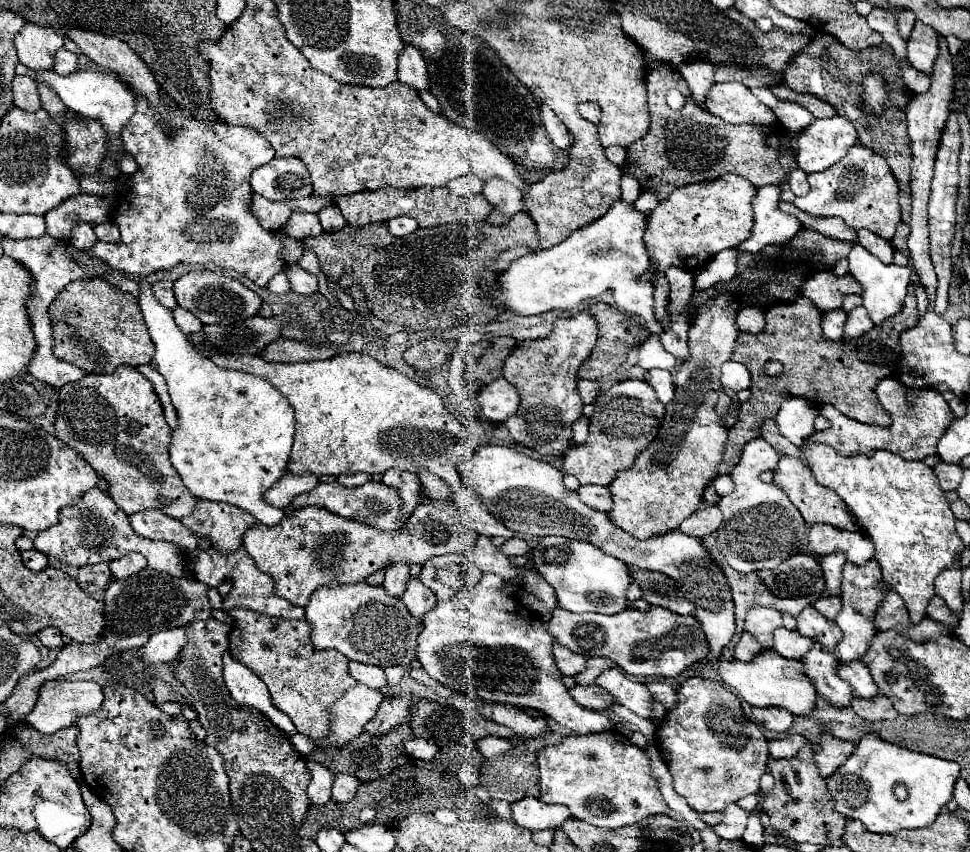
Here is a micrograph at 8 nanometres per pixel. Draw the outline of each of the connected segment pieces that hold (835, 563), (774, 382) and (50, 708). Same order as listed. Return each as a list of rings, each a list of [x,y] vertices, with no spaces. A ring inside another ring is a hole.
[[[843,551],[825,555],[823,561],[821,561],[821,567],[825,571],[825,581],[827,581],[827,587],[829,587],[831,595],[839,595],[843,565],[845,565],[845,553]]]
[[[919,281],[909,283],[907,297],[903,301],[903,309],[883,321],[883,325],[875,325],[869,333],[857,339],[841,339],[829,341],[825,339],[819,323],[819,309],[809,301],[809,297],[799,295],[793,303],[787,305],[773,305],[765,311],[765,329],[759,335],[741,333],[733,351],[733,361],[743,363],[751,371],[751,397],[741,403],[737,421],[733,429],[729,429],[729,441],[723,451],[723,461],[717,467],[717,473],[711,477],[709,485],[719,475],[729,475],[731,469],[739,463],[743,445],[755,437],[759,437],[761,425],[767,419],[775,419],[779,405],[787,397],[803,397],[815,405],[833,405],[843,415],[869,423],[869,425],[891,425],[891,417],[881,409],[877,401],[877,381],[891,375],[897,369],[897,361],[901,361],[899,349],[899,335],[903,329],[909,329],[917,323],[917,299],[915,299],[915,285]],[[767,361],[779,361],[783,371],[775,377],[765,373]]]
[[[61,679],[45,681],[43,687],[39,689],[39,699],[37,699],[33,711],[27,713],[23,717],[23,721],[27,725],[31,725],[33,729],[37,729],[39,733],[53,735],[55,731],[73,725],[79,715],[97,711],[101,707],[101,701],[103,701],[103,693],[95,681],[61,681]]]

